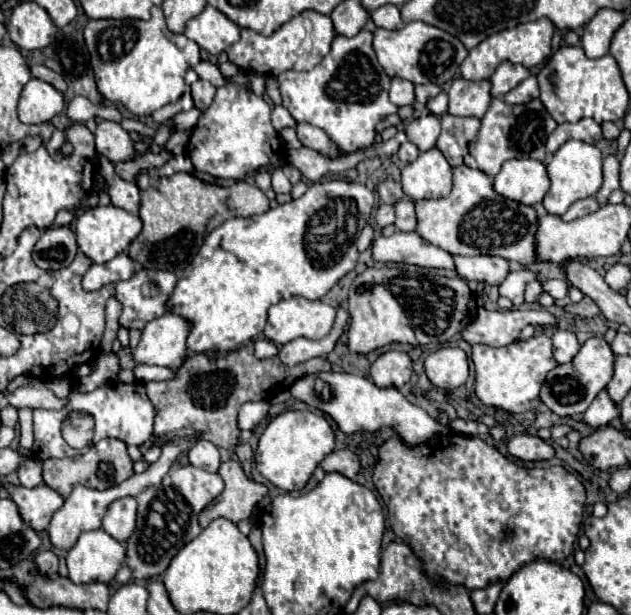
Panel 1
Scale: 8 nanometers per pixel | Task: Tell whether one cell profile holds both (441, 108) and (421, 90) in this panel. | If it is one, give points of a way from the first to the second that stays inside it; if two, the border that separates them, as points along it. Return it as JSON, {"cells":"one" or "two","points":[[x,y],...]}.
{"cells":"two","points":[[424,107],[426,103],[429,100],[431,100],[431,98],[435,98],[435,96],[438,96],[442,91],[445,90]]}

